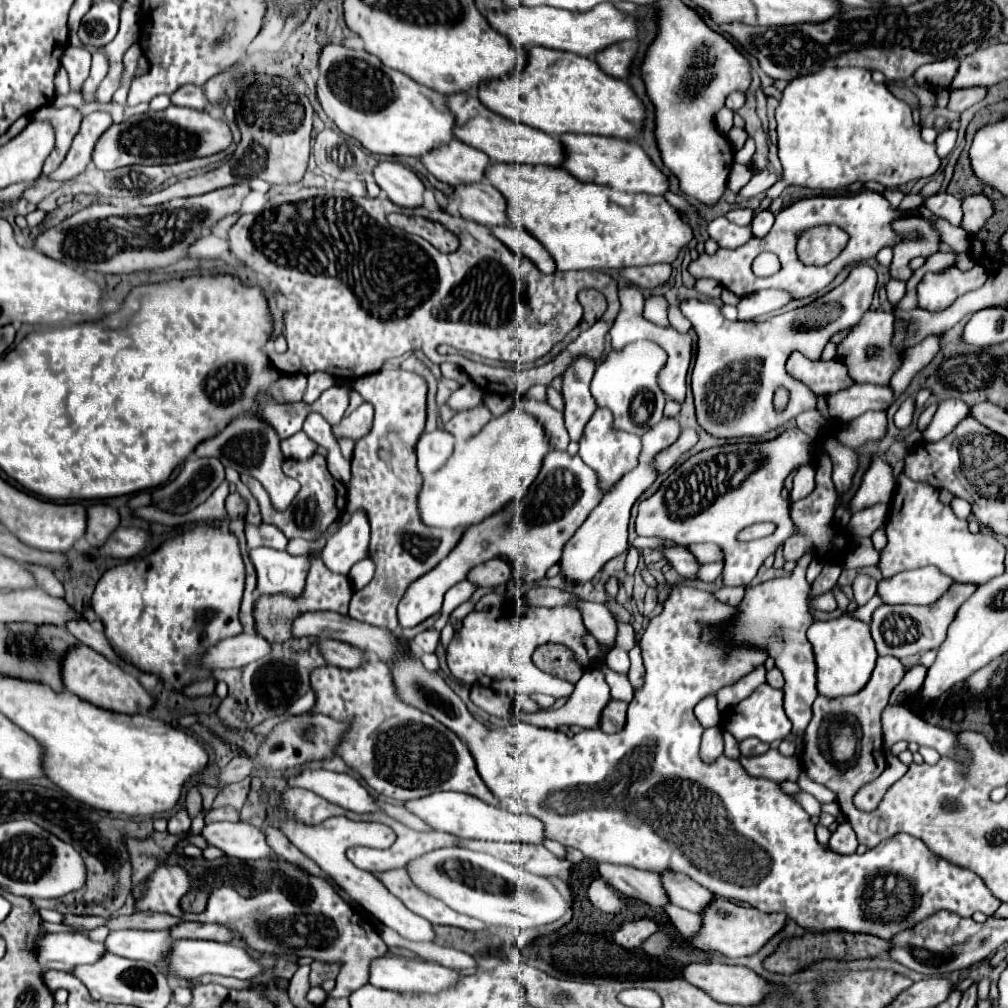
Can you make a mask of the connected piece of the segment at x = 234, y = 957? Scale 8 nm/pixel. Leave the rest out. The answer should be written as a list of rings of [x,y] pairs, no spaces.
[[[180,939],[174,941],[174,951],[170,951],[170,967],[178,971],[178,975],[198,977],[204,973],[230,975],[238,979],[252,979],[262,971],[262,965],[256,963],[240,945],[234,943],[218,943],[218,941],[200,941],[200,939]]]

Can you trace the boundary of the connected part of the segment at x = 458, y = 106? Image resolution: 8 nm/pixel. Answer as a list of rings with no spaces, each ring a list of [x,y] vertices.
[[[446,95],[446,103],[450,111],[454,111],[454,137],[484,151],[492,161],[532,165],[542,163],[558,167],[564,159],[564,149],[562,143],[558,143],[558,137],[534,131],[524,123],[510,123],[510,119],[502,119],[502,115],[494,115],[494,111],[482,107],[476,95]]]

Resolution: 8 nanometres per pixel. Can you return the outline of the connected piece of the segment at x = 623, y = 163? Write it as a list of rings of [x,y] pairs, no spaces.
[[[560,135],[560,141],[566,143],[566,163],[562,163],[562,169],[570,171],[578,181],[592,181],[628,193],[664,195],[668,191],[666,175],[650,161],[638,143],[602,139],[602,135]]]

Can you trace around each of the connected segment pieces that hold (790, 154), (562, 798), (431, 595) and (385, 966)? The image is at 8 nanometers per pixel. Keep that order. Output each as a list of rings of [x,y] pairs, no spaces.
[[[842,67],[822,69],[814,75],[804,75],[788,83],[776,109],[778,121],[778,157],[784,167],[782,179],[766,191],[772,201],[788,185],[802,185],[810,189],[842,189],[852,183],[878,181],[886,187],[900,187],[908,181],[930,177],[940,167],[936,145],[920,137],[920,123],[914,123],[908,103],[896,99],[884,83],[874,83],[868,69]]]
[[[688,585],[674,587],[664,601],[662,613],[650,619],[638,643],[642,647],[646,681],[630,701],[624,731],[614,735],[606,735],[602,729],[584,729],[570,739],[562,731],[540,729],[522,721],[490,729],[472,717],[464,701],[438,673],[422,665],[410,641],[404,637],[400,637],[402,651],[408,653],[406,657],[402,655],[398,663],[392,663],[390,671],[398,697],[406,705],[432,715],[470,747],[482,781],[506,809],[534,815],[544,823],[544,835],[548,839],[576,847],[588,859],[632,865],[656,873],[664,869],[684,871],[714,895],[750,903],[764,913],[786,913],[808,931],[844,929],[848,933],[870,933],[890,939],[894,933],[914,927],[940,909],[958,913],[960,917],[972,917],[976,911],[994,915],[1002,901],[986,889],[984,881],[966,867],[952,865],[934,855],[920,839],[898,833],[878,843],[874,849],[868,849],[864,855],[852,853],[844,857],[832,853],[816,841],[810,815],[786,795],[778,783],[750,777],[736,759],[728,759],[726,755],[720,755],[714,763],[704,763],[700,759],[702,725],[692,713],[694,705],[720,687],[738,681],[768,659],[766,651],[758,647],[730,645],[722,639],[706,643],[702,639],[702,625],[698,621],[712,621],[710,625],[718,629],[716,637],[720,637],[736,617],[736,607],[720,603],[708,591]]]
[[[550,451],[542,463],[540,475],[524,499],[512,501],[482,523],[468,527],[462,541],[446,559],[442,559],[442,563],[410,583],[398,605],[400,625],[414,627],[436,615],[442,607],[444,593],[458,581],[464,581],[472,567],[490,559],[510,561],[516,583],[540,583],[546,579],[546,571],[558,563],[562,557],[562,547],[584,523],[588,513],[600,503],[602,495],[604,491],[598,487],[598,477],[578,455],[572,457],[566,451]]]
[[[384,955],[370,963],[370,983],[380,989],[392,989],[400,993],[436,993],[452,987],[458,981],[458,973],[422,959],[406,959],[396,955]]]

